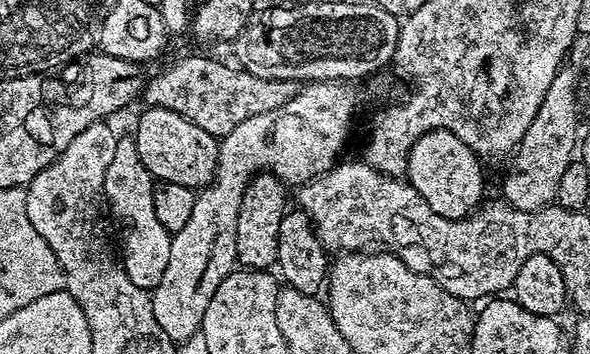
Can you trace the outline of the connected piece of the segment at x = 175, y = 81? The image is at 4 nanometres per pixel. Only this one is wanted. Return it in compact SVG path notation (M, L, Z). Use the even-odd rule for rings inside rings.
M189 55L173 63L162 75L144 84L143 99L151 107L171 109L179 117L187 117L191 125L199 125L203 133L223 137L235 129L235 125L247 121L247 117L259 117L259 113L271 113L279 105L287 105L298 93L298 84L290 79L264 79L242 71L236 66L228 67L217 59L205 55Z

